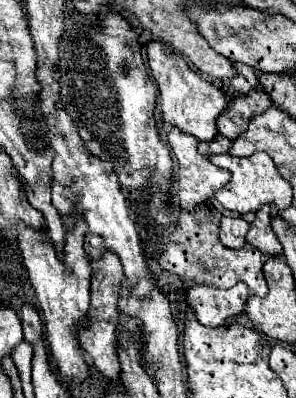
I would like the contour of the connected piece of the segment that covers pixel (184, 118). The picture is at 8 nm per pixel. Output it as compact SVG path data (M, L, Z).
M160 42L148 44L147 58L150 61L150 72L156 78L156 86L160 92L160 106L162 106L162 118L164 122L180 128L182 132L188 132L196 136L202 142L210 142L216 138L216 118L226 112L228 102L220 88L200 78L196 72L192 72L186 64L186 60L174 52L170 52Z

